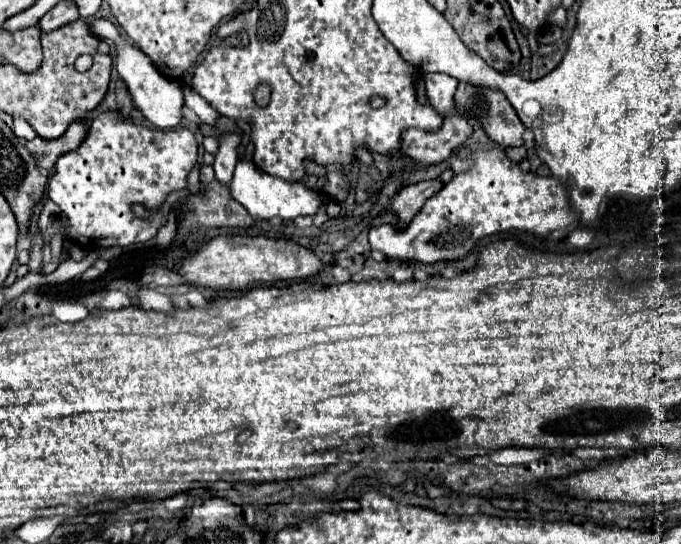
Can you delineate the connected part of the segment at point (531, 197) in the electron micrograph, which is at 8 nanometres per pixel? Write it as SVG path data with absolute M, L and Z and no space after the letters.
M502 147L490 151L460 150L461 157L474 157L474 167L466 175L456 175L436 195L426 199L404 231L394 231L391 224L372 227L368 233L372 251L382 251L386 259L396 261L440 263L464 259L488 235L524 231L538 239L548 239L554 231L566 233L578 227L578 217L568 205L568 193L556 177L522 173L518 163L504 155Z

